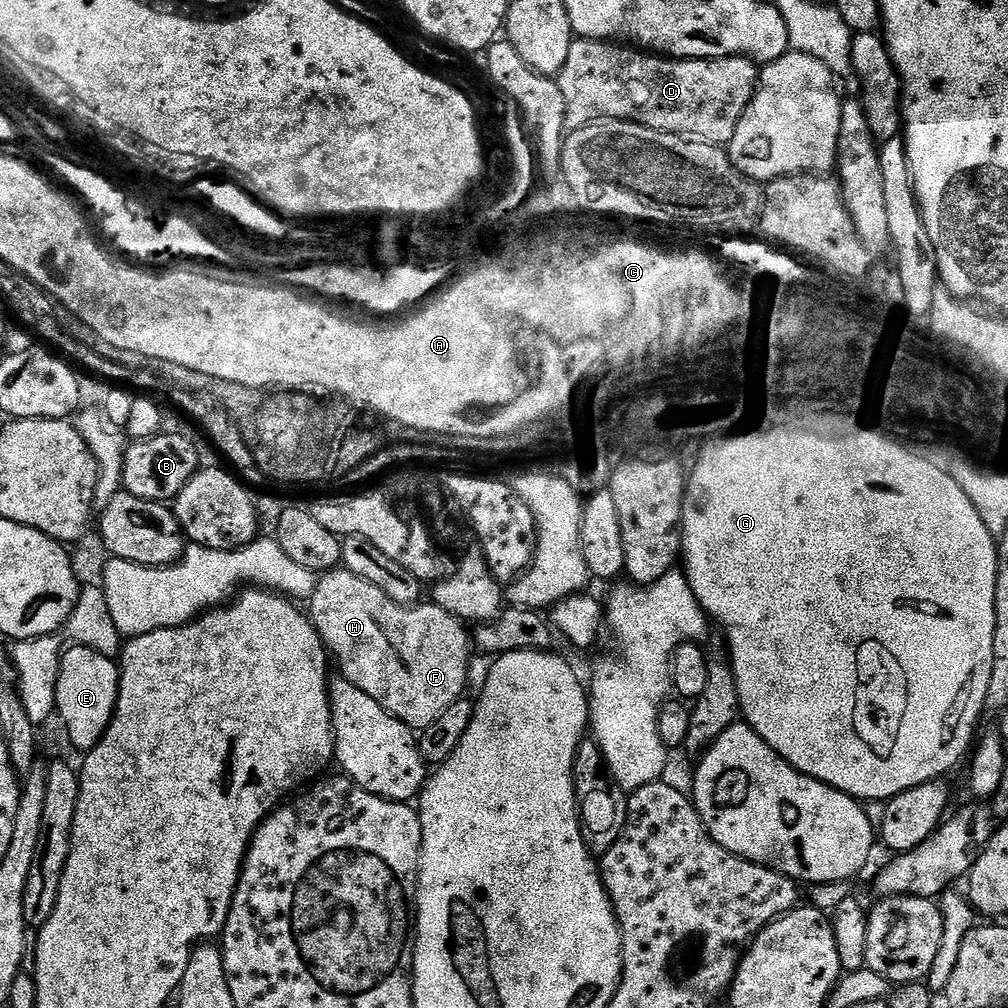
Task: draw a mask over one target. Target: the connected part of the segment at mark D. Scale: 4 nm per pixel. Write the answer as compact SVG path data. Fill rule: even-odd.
M573 39L559 76L555 77L564 102L564 126L569 133L601 120L630 120L643 127L676 136L686 136L707 144L727 146L738 130L746 106L750 106L758 83L758 65L746 56L723 56L713 60L678 60L621 46L607 40Z

